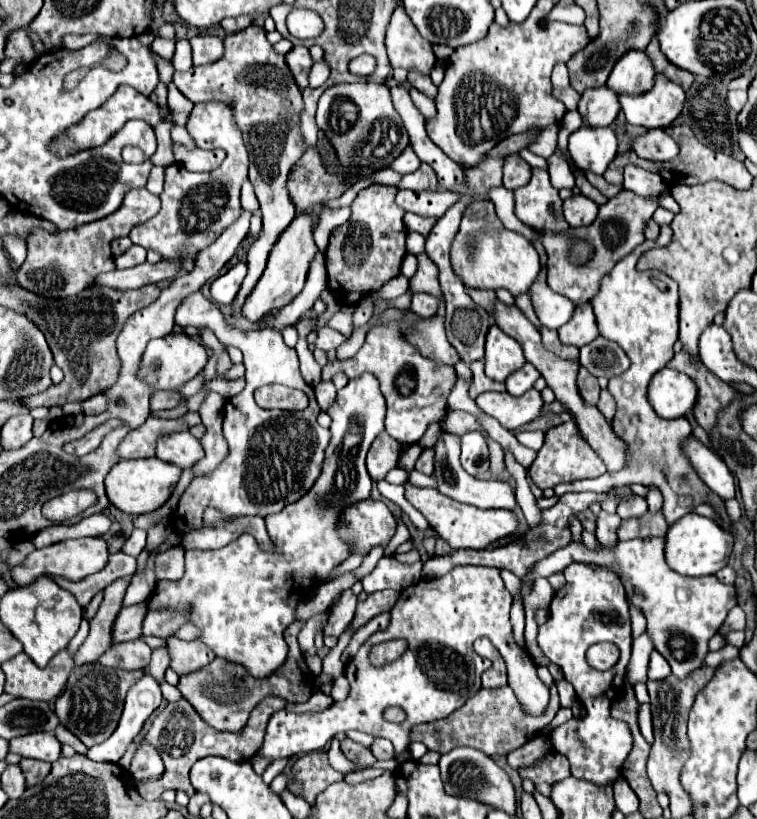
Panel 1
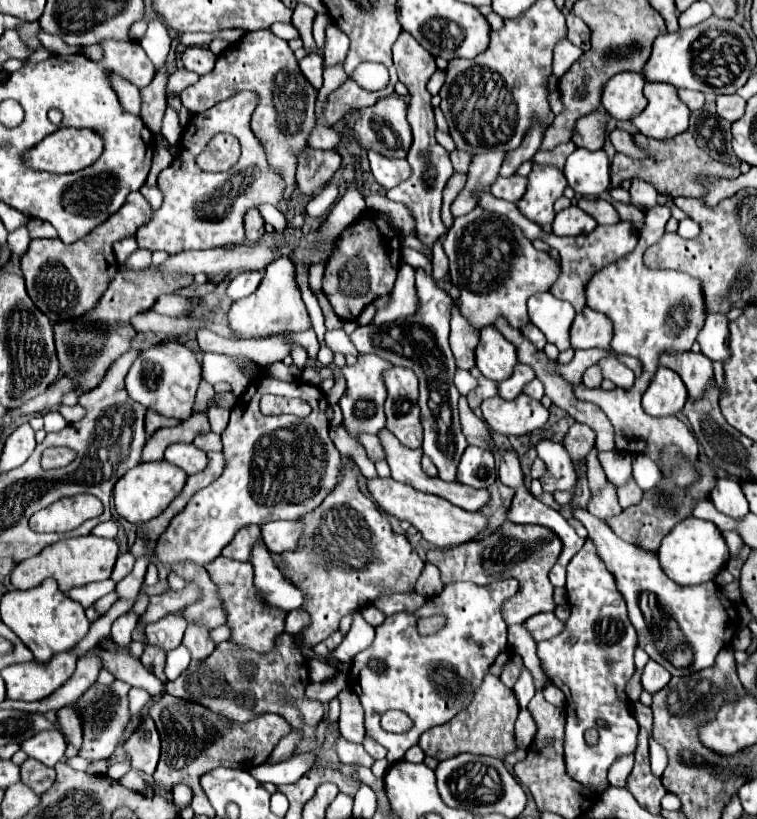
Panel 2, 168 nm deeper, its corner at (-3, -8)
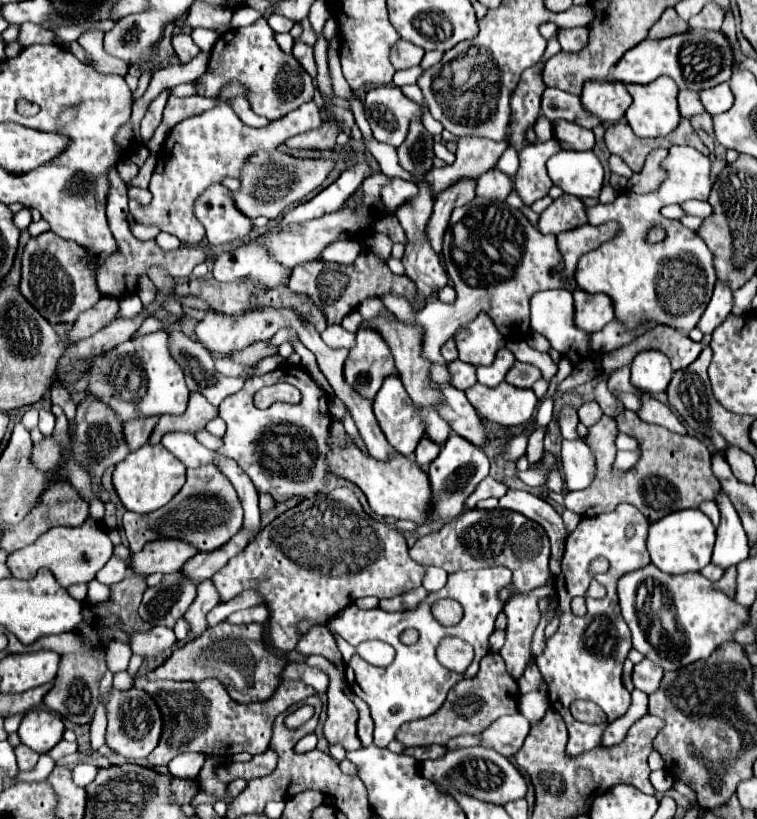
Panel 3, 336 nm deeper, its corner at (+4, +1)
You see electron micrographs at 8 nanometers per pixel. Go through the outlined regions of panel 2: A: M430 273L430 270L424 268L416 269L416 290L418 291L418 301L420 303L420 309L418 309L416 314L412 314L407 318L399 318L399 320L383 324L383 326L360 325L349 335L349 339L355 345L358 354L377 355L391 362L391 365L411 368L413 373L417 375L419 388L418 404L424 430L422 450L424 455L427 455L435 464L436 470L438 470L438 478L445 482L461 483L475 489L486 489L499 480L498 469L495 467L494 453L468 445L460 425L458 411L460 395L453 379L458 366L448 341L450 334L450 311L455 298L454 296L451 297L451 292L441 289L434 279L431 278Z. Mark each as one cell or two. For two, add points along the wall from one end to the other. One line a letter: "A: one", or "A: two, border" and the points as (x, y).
A: two, border (467, 444), (457, 466), (459, 483)

